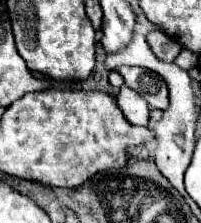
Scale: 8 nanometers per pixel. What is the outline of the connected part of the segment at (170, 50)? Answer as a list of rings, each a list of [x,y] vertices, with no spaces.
[[[159,29],[151,31],[151,33],[147,35],[147,41],[149,41],[149,47],[153,49],[153,53],[157,55],[157,59],[161,59],[161,61],[171,63],[171,61],[175,61],[175,57],[181,53],[181,45],[179,45],[175,39],[167,37],[167,35],[165,35],[163,31],[159,31]]]

